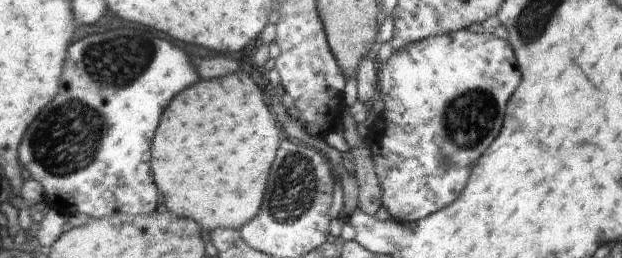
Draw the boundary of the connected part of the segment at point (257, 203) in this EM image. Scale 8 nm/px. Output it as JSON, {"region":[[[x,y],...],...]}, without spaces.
{"region":[[[233,72],[217,80],[199,80],[181,94],[163,112],[151,144],[151,170],[155,186],[168,211],[193,219],[201,228],[240,229],[253,220],[261,208],[271,165],[284,137],[279,122],[263,101],[261,90],[251,75]]]}

